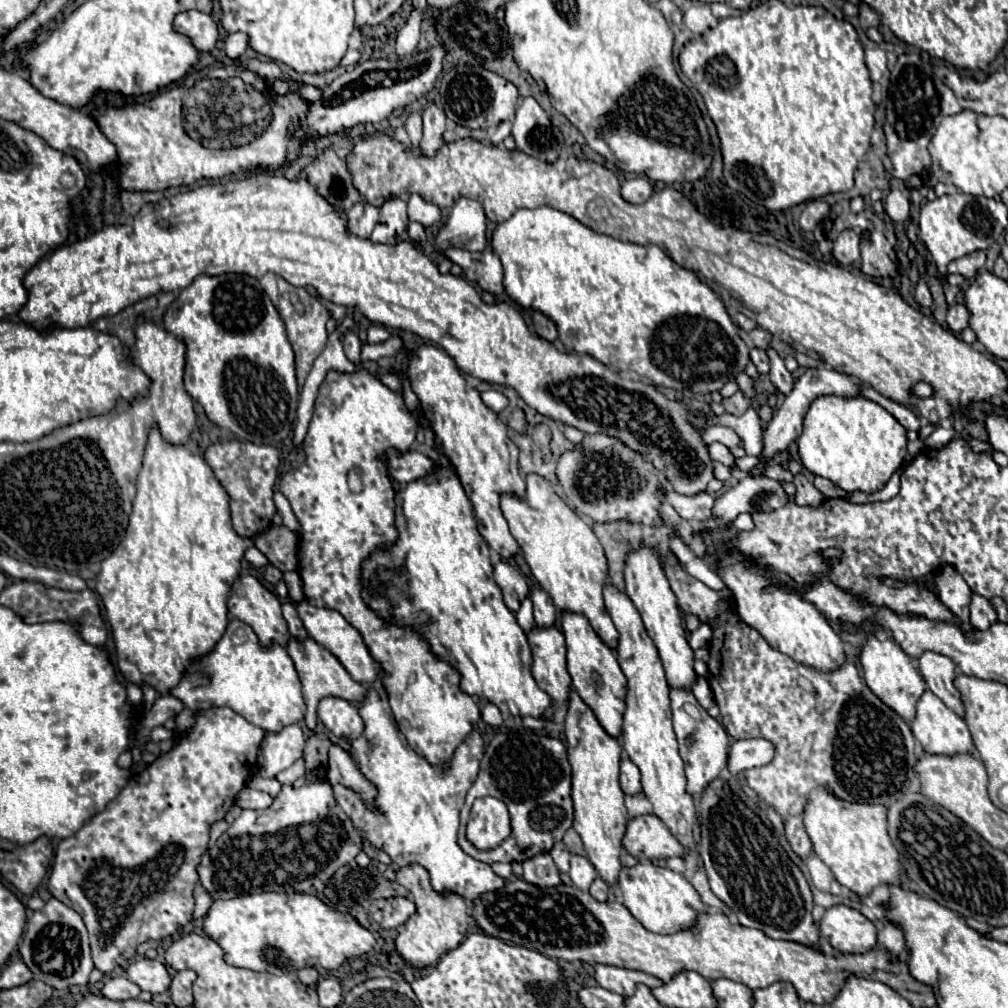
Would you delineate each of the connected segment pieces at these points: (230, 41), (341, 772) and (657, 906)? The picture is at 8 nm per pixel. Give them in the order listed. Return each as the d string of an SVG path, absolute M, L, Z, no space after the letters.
M232 33L226 37L226 43L224 43L224 51L230 59L238 59L248 47L248 35L246 33Z
M336 743L328 749L328 775L326 775L326 779L332 785L344 785L344 787L352 789L354 793L360 795L360 799L368 805L368 809L372 809L374 813L378 811L374 805L376 787L360 773L356 761L352 761L352 755Z
M638 863L636 867L624 867L618 879L618 887L624 893L626 909L654 933L672 935L684 929L690 929L696 923L696 917L704 911L704 903L698 891L678 873L658 867L654 863Z

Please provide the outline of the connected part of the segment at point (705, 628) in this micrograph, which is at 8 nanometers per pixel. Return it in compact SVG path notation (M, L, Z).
M700 625L694 633L690 633L690 639L688 639L688 643L690 643L690 647L692 649L700 649L700 647L708 647L708 641L710 641L710 637L712 637L712 629L710 629L710 625Z

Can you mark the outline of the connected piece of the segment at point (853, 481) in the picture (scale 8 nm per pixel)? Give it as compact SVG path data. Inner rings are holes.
M822 395L810 405L804 417L798 453L810 473L830 479L848 493L872 493L882 489L902 465L906 457L906 429L884 407L862 395Z

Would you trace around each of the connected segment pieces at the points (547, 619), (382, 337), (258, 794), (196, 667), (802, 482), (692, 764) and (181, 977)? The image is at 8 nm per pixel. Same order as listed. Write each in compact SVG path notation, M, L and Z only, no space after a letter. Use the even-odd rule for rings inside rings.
M542 589L532 591L530 599L532 599L532 603L534 603L534 619L536 619L536 627L554 627L558 609L554 607L552 599L550 599Z
M370 325L368 329L368 343L382 343L390 337L390 333L386 331L384 325Z
M244 787L236 797L236 805L244 809L266 809L268 805L272 805L272 797L268 793Z
M236 619L230 621L224 637L216 643L214 651L210 655L206 655L204 659L194 661L186 669L184 679L180 681L178 687L174 687L170 691L170 695L182 699L186 703L186 707L192 711L208 709L208 707L230 707L232 711L242 715L246 721L262 727L268 733L278 733L280 729L284 729L284 725L300 723L306 713L306 705L304 705L304 697L302 697L302 683L298 679L294 663L292 663L290 655L286 653L286 649L282 649L280 645L270 645L268 649L260 649L256 633L246 623L236 621ZM236 631L244 631L244 639L240 643L238 643L238 639L234 639Z
M804 473L794 475L794 485L796 485L796 503L798 505L820 505L824 495L808 481Z
M672 689L670 691L670 701L672 701L672 721L674 721L674 733L678 737L678 747L680 747L680 757L684 761L684 773L686 773L686 791L690 795L700 795L708 787L710 781L714 781L720 771L726 767L728 761L728 745L730 739L724 731L724 727L712 719L706 709L700 707L696 697L686 691L686 689Z
M192 969L186 971L178 971L172 977L172 985L170 985L170 995L172 995L172 1003L176 1007L186 1007L192 1005L192 983L196 979L196 973Z

